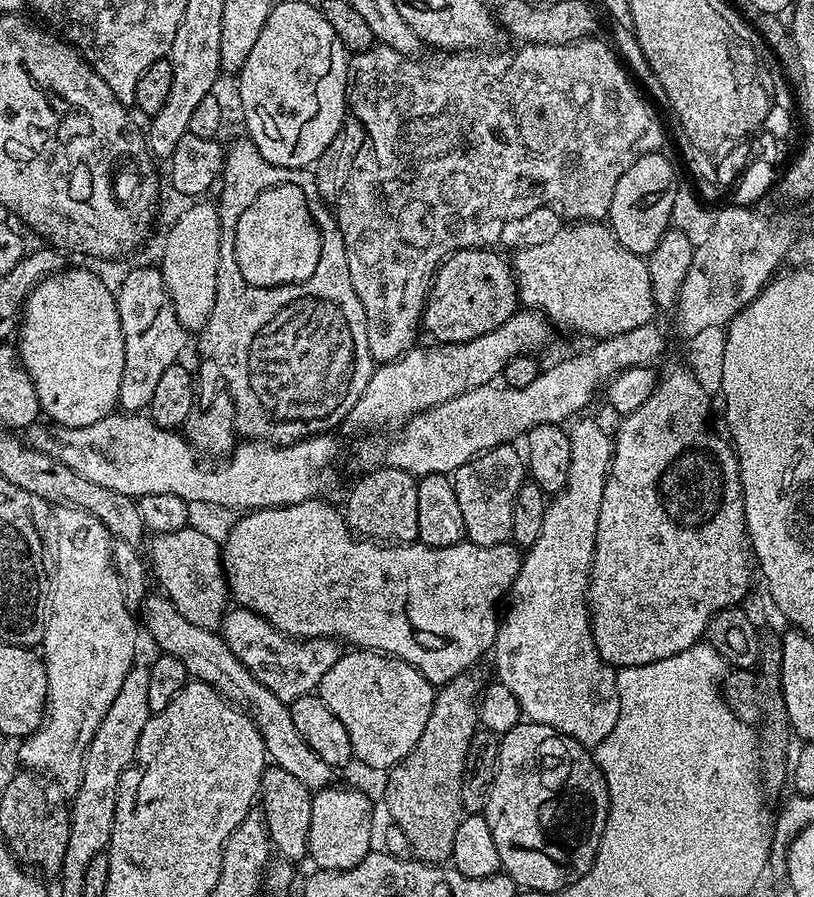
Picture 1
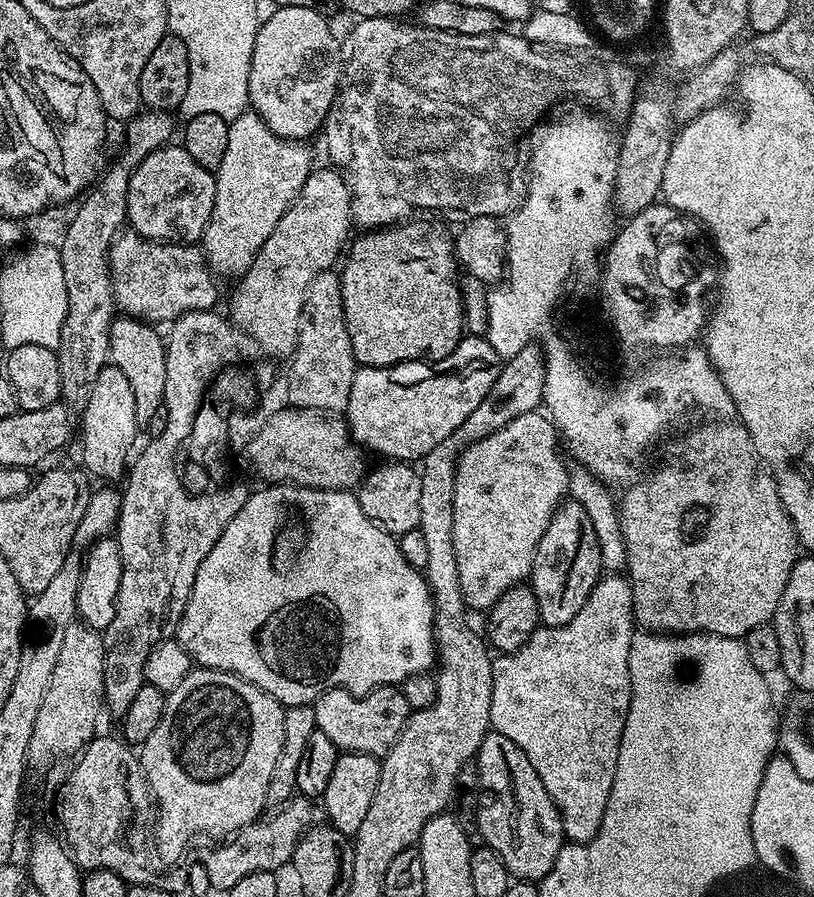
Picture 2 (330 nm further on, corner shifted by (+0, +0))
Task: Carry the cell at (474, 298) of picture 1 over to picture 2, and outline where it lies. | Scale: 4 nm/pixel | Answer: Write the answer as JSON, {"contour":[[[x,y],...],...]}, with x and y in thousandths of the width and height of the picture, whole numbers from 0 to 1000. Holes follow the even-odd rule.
{"contour":[[[502,243],[485,252],[448,258],[446,261],[442,261],[439,268],[436,264],[436,266],[431,269],[430,275],[426,278],[425,284],[420,290],[423,303],[419,302],[416,304],[416,310],[420,341],[423,342],[424,363],[425,368],[429,370],[430,386],[434,388],[434,399],[439,407],[448,410],[477,410],[480,406],[493,406],[500,401],[529,404],[548,399],[565,385],[566,378],[572,370],[569,332],[565,321],[565,311],[568,308],[563,302],[557,260],[554,258],[550,260],[549,252],[541,245],[544,244]]]}

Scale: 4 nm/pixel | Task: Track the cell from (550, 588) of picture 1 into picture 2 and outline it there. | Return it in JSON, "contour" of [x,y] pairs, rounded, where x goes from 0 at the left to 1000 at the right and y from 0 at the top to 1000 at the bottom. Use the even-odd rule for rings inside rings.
{"contour":[[[747,640],[743,641],[730,653],[730,658],[725,662],[725,667],[720,667],[720,676],[715,676],[715,680],[710,680],[710,685],[695,693],[695,698],[686,698],[684,700],[662,699],[658,706],[654,708],[646,716],[646,720],[641,720],[635,727],[620,727],[611,730],[604,737],[604,750],[607,751],[607,769],[602,778],[602,800],[604,802],[603,810],[608,815],[617,817],[622,823],[627,823],[627,827],[631,827],[631,832],[636,832],[641,836],[641,841],[646,841],[646,845],[651,845],[651,854],[656,854],[656,858],[661,858],[661,867],[666,867],[666,876],[671,876],[671,885],[676,885],[676,890],[686,899],[688,911],[690,912],[690,921],[693,922],[693,931],[701,940],[717,941],[721,936],[727,936],[735,930],[740,912],[744,907],[744,894],[749,890],[749,881],[754,876],[754,863],[759,858],[759,836],[764,827],[764,814],[769,809],[769,796],[774,792],[774,778],[776,770],[774,769],[774,716],[779,708],[779,688],[776,686],[776,648],[767,640]]]}

